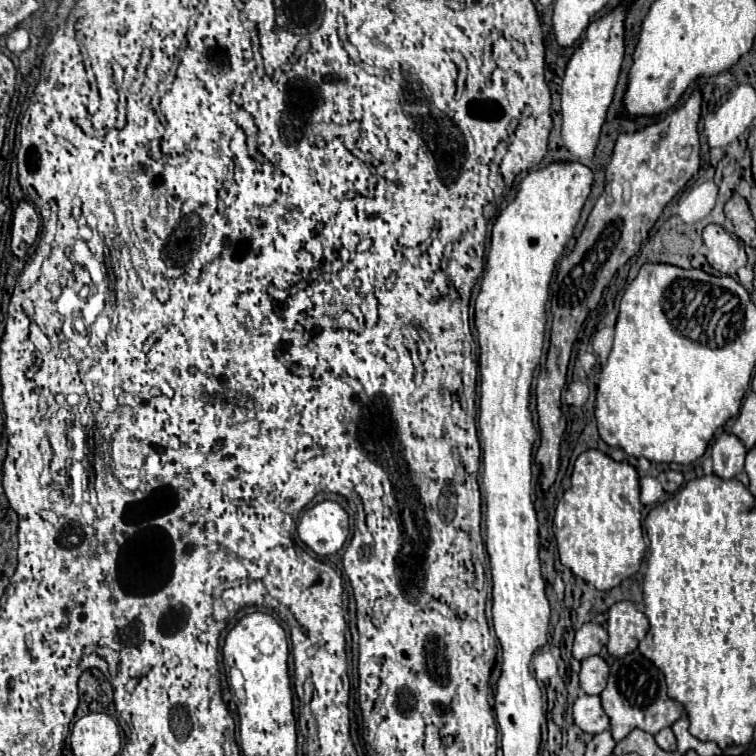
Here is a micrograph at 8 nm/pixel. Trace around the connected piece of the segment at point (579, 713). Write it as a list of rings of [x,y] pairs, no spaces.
[[[580,694],[574,702],[574,722],[588,734],[600,734],[610,728],[608,716],[600,706],[600,698],[588,694]]]

